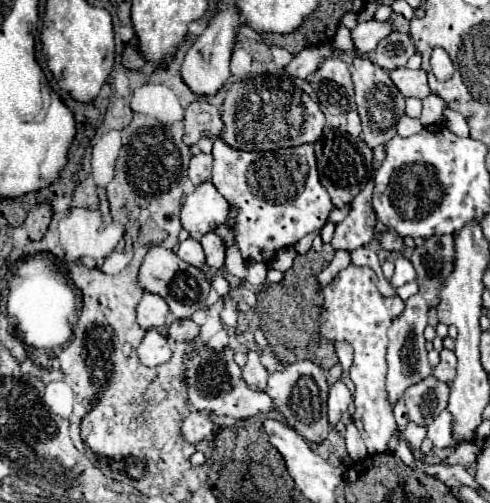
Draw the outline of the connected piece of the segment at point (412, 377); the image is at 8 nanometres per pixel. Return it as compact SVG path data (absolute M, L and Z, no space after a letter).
M444 234L444 236L432 236L426 238L426 242L422 246L416 246L412 250L410 256L412 266L416 268L416 282L418 282L418 292L414 296L410 296L404 304L404 310L400 316L394 318L390 330L388 330L388 378L386 378L386 390L390 396L390 402L394 404L408 386L412 386L414 382L420 382L422 378L426 378L428 374L432 374L432 366L428 364L426 358L426 340L422 336L424 328L426 328L426 318L428 318L428 310L436 308L440 304L440 290L446 282L446 278L452 274L454 270L454 262L456 262L456 248L454 248L454 236L452 234Z

